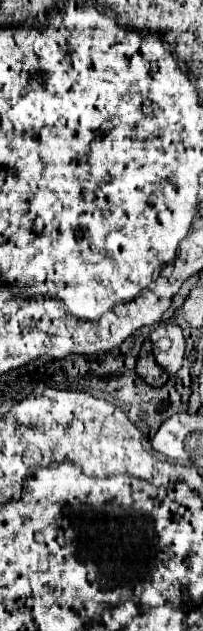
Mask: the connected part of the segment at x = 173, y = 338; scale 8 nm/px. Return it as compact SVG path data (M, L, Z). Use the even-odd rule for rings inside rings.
M176 323L160 325L156 331L150 333L152 345L154 345L154 357L156 361L174 375L184 359L184 335L182 329Z

